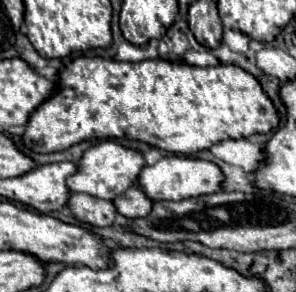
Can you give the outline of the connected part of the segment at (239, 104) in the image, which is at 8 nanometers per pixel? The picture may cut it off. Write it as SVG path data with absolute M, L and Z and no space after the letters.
M80 56L60 70L58 92L30 116L24 140L34 152L48 154L84 140L130 138L190 156L230 138L270 134L278 126L280 112L262 84L240 66L196 68L168 58L132 64Z

